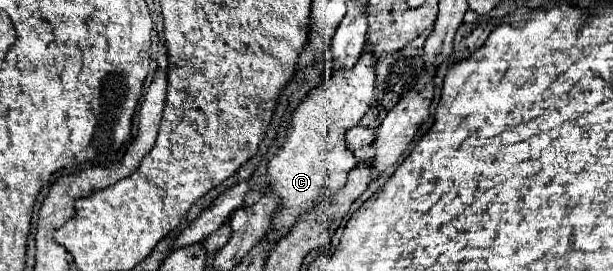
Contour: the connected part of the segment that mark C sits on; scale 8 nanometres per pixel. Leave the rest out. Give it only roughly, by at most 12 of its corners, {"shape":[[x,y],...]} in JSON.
{"shape":[[377,59],[309,93],[269,161],[279,239],[357,165],[345,143],[371,107]]}

